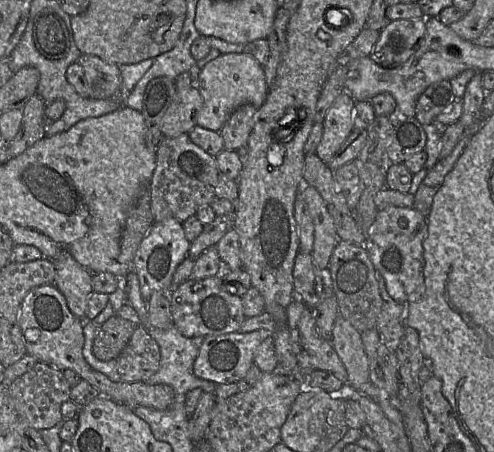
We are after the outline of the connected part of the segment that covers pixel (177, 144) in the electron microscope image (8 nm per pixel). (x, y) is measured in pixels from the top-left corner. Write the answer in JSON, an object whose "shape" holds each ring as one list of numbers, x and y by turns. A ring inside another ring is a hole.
{"shape":[[188,133,174,138,163,138,155,150,156,166,145,186,152,202,154,222,173,218,183,223,194,216,198,209,209,206,215,198,218,179,215,157,195,145]]}

